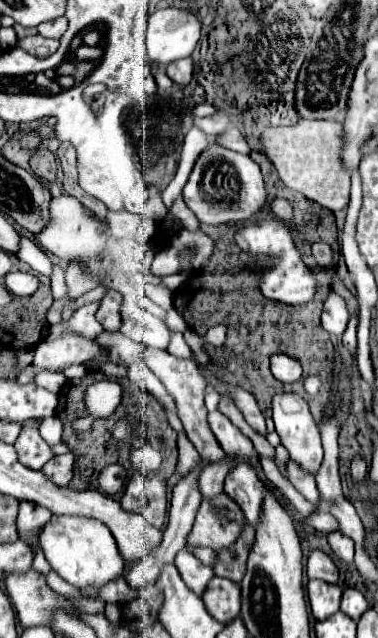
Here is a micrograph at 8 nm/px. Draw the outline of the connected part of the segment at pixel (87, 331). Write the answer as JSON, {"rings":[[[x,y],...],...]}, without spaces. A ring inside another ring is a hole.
{"rings":[[[90,303],[90,305],[84,305],[82,309],[78,309],[70,319],[66,321],[60,321],[56,325],[50,325],[48,329],[48,337],[46,341],[52,341],[52,339],[58,339],[64,335],[64,331],[72,331],[88,341],[94,341],[98,339],[98,335],[104,331],[104,327],[94,319],[94,313],[98,309],[98,303]]]}

